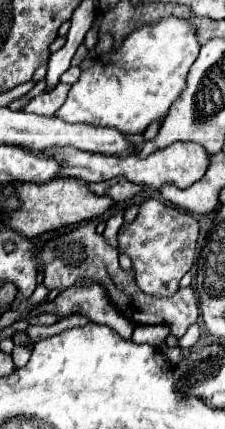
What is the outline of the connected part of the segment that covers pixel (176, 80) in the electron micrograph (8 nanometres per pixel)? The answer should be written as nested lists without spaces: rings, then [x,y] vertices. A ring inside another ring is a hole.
[[[177,17],[159,21],[157,25],[145,25],[133,31],[123,45],[111,49],[109,53],[95,59],[89,71],[83,71],[79,81],[71,87],[67,101],[55,113],[67,123],[93,123],[95,127],[117,127],[121,133],[143,133],[155,119],[163,121],[171,103],[185,89],[187,73],[199,55],[199,41],[195,29]]]

